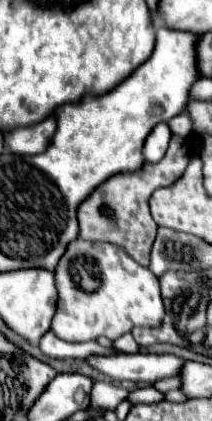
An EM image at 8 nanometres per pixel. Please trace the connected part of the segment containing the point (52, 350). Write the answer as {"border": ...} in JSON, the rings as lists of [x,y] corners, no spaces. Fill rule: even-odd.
{"border":[[[46,332],[40,340],[40,350],[50,358],[90,358],[90,356],[112,356],[118,354],[116,348],[104,348],[98,342],[64,342],[56,334]]]}

